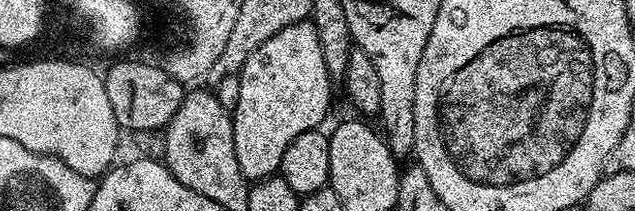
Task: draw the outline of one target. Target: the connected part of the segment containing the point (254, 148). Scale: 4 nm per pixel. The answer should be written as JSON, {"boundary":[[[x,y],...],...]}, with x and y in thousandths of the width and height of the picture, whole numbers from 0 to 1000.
{"boundary":[[[487,90],[446,128],[446,147],[427,166],[420,204],[395,242],[376,360],[376,469],[364,521],[370,754],[376,754],[376,791],[387,858],[397,867],[431,834],[441,806],[446,716],[458,697],[458,659],[510,597],[512,550],[518,536],[518,474],[524,460],[526,389],[515,336],[515,299],[509,299],[509,223],[502,223],[502,166]]]}

